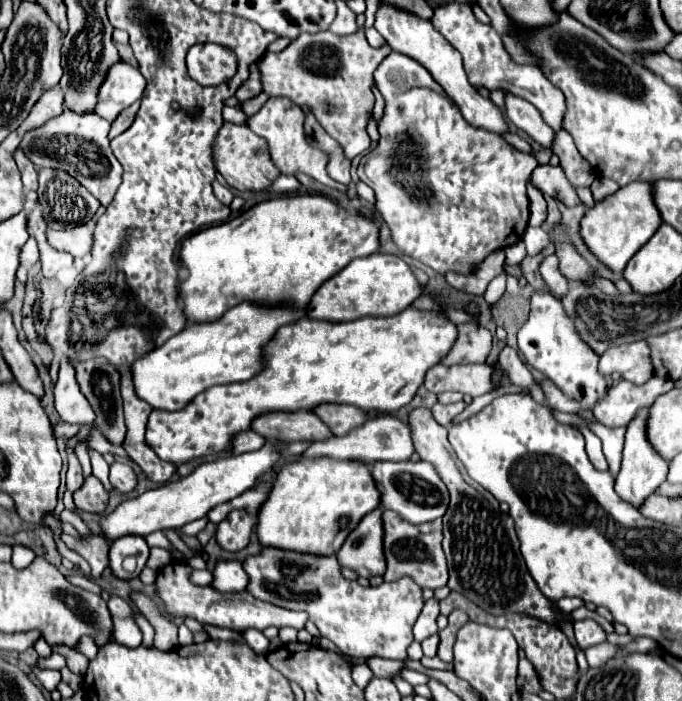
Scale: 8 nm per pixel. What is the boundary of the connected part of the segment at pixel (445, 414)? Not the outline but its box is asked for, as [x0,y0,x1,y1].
[431,403,465,427]

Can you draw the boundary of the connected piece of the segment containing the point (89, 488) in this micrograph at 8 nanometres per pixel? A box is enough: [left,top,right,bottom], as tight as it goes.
[73,475,109,513]

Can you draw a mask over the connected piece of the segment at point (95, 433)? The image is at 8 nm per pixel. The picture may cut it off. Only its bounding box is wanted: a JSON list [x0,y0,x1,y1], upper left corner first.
[88,426,133,462]

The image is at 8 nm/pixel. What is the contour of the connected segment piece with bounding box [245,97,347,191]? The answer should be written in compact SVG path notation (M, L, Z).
M269 97L265 101L265 105L249 117L249 129L253 133L257 133L259 137L263 135L269 143L269 151L271 151L271 159L273 163L281 169L281 173L285 175L295 175L295 173L305 173L313 179L317 179L319 183L327 185L327 187L333 187L333 189L339 189L339 191L345 191L347 187L337 183L337 181L331 179L327 175L327 155L323 155L323 151L311 147L307 143L306 133L304 129L305 115L301 113L301 109L291 101L291 99L285 99L285 97Z

